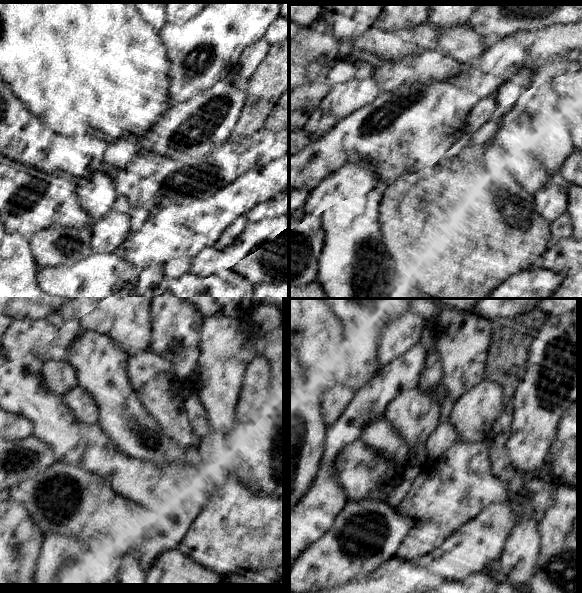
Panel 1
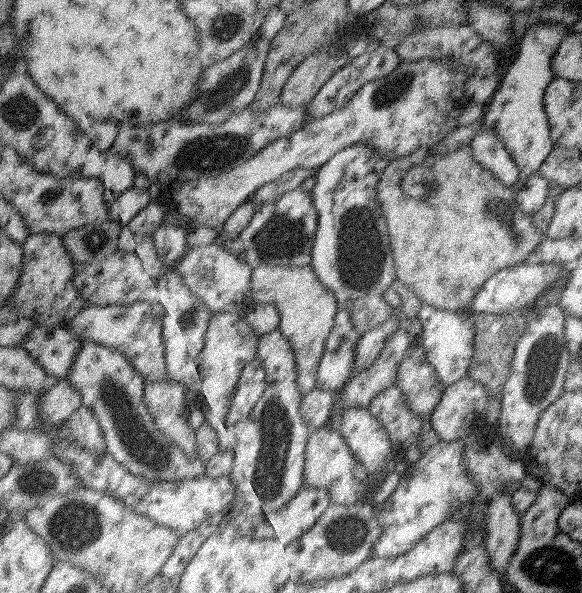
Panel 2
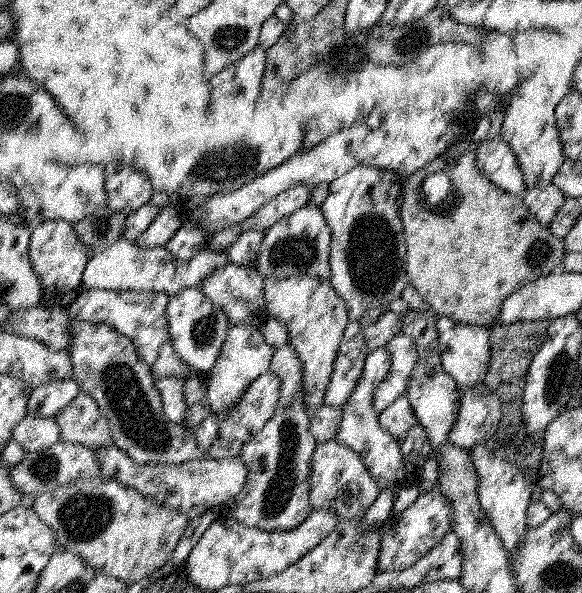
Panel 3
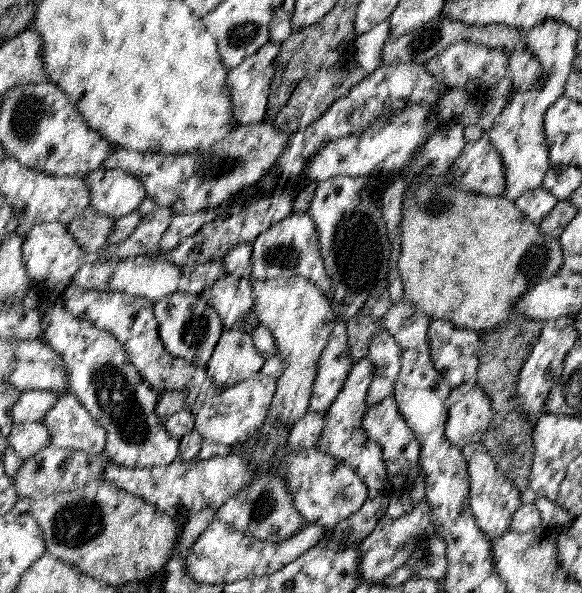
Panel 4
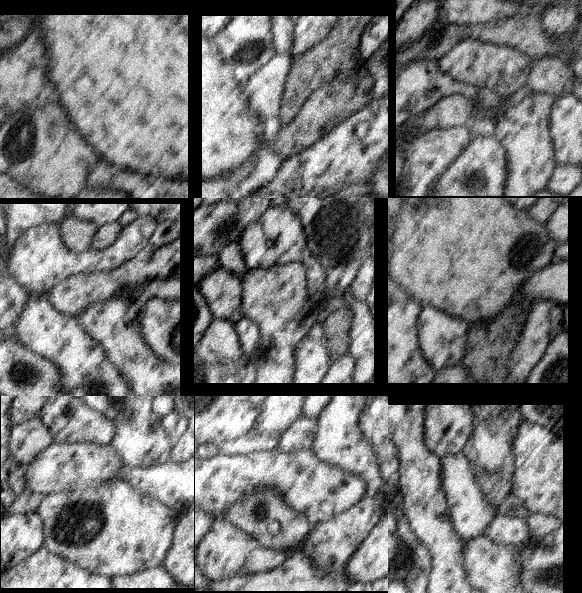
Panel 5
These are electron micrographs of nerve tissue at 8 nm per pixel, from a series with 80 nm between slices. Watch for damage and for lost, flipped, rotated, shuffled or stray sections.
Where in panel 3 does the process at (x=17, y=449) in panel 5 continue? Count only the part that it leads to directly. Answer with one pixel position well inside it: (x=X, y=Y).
(x=35, y=434)

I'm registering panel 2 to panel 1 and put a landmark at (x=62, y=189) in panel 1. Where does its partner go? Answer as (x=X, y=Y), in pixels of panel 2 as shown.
(x=89, y=186)

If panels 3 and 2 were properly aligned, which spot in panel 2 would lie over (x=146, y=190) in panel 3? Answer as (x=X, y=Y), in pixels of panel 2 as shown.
(x=131, y=179)

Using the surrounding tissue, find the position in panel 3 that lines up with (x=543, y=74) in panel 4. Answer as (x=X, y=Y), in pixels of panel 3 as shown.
(x=552, y=69)

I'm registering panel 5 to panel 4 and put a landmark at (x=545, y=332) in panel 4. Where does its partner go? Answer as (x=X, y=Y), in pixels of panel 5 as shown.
(x=530, y=319)

